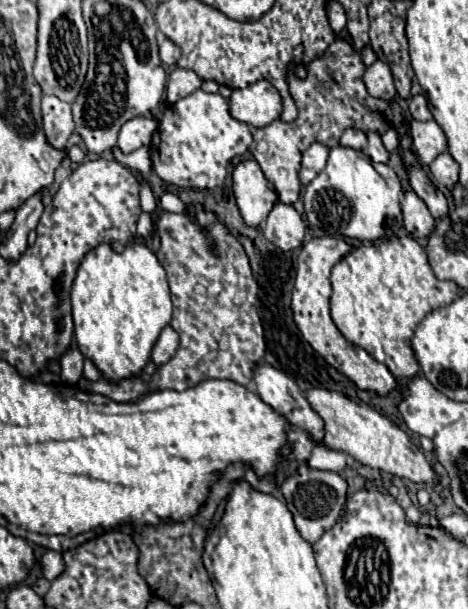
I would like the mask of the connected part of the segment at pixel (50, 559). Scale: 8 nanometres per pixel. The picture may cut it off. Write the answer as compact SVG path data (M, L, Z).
M46 550L40 558L40 570L44 574L46 580L54 580L62 570L64 570L64 562L62 562L62 554L54 552L54 550Z

